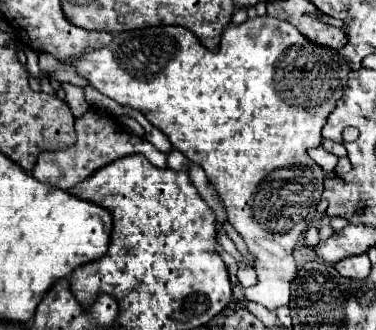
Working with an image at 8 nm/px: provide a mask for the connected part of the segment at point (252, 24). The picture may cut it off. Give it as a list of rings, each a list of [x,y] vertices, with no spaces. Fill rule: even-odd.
[[[254,16],[254,18],[248,18],[246,22],[242,24],[230,24],[224,28],[222,32],[222,48],[218,52],[212,52],[212,50],[206,50],[200,40],[184,26],[152,26],[152,28],[142,28],[142,30],[126,30],[126,32],[116,32],[112,42],[106,46],[106,48],[100,48],[100,50],[92,50],[88,54],[82,54],[78,60],[72,62],[72,66],[76,68],[76,72],[84,78],[90,80],[90,84],[102,92],[104,96],[110,96],[112,100],[116,100],[118,104],[128,104],[130,108],[136,108],[140,110],[148,122],[152,122],[156,128],[160,128],[172,142],[172,146],[176,150],[180,150],[188,160],[200,164],[206,172],[206,176],[212,180],[218,196],[222,198],[224,202],[224,208],[228,212],[228,222],[238,230],[238,234],[244,238],[246,246],[248,246],[248,254],[254,258],[254,270],[258,274],[258,282],[252,286],[252,288],[246,288],[244,294],[248,300],[268,308],[272,314],[276,314],[276,310],[280,306],[288,306],[290,303],[290,282],[294,280],[296,276],[296,262],[294,262],[294,248],[296,248],[296,242],[300,238],[302,232],[306,232],[306,228],[310,226],[312,218],[314,218],[314,212],[316,212],[316,204],[320,202],[322,198],[322,190],[324,190],[324,172],[320,168],[312,168],[314,162],[312,158],[308,156],[308,148],[314,148],[314,146],[320,146],[322,142],[322,128],[326,124],[326,118],[328,114],[334,110],[334,104],[336,100],[342,98],[344,94],[344,86],[346,86],[346,80],[348,80],[348,74],[352,72],[350,64],[342,58],[340,50],[332,50],[332,48],[326,48],[326,46],[318,46],[310,40],[306,40],[306,36],[302,36],[298,32],[298,28],[294,28],[292,24],[288,24],[286,20],[276,20],[274,16]]]

